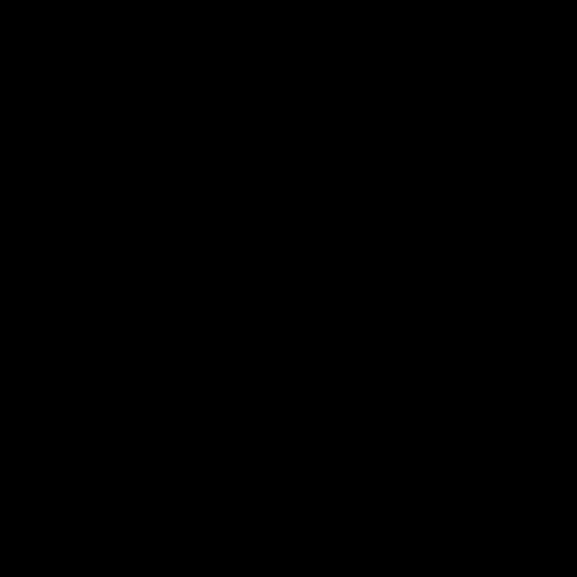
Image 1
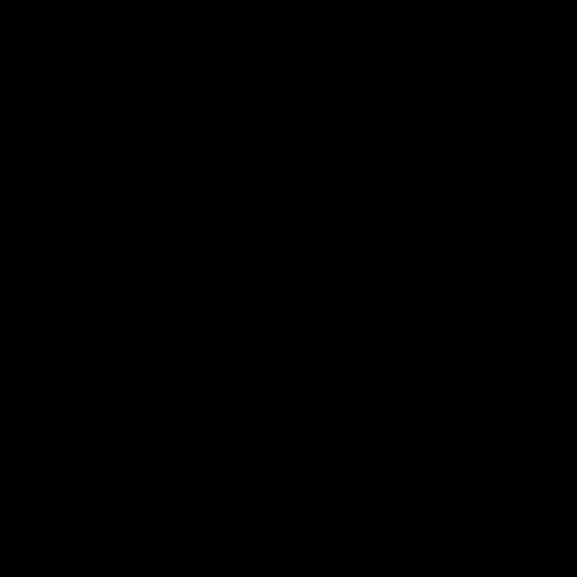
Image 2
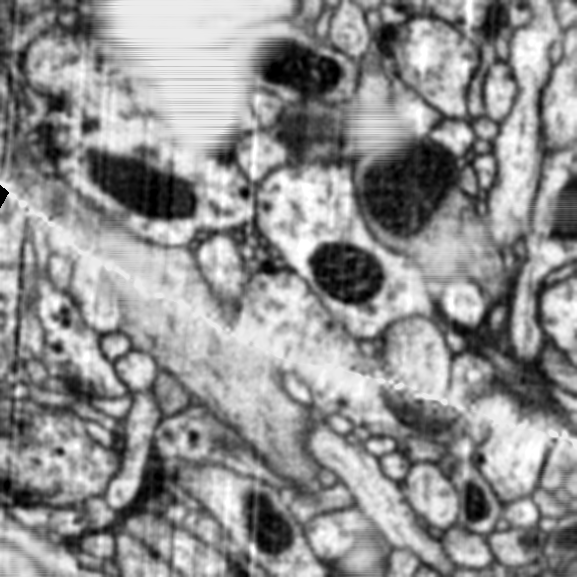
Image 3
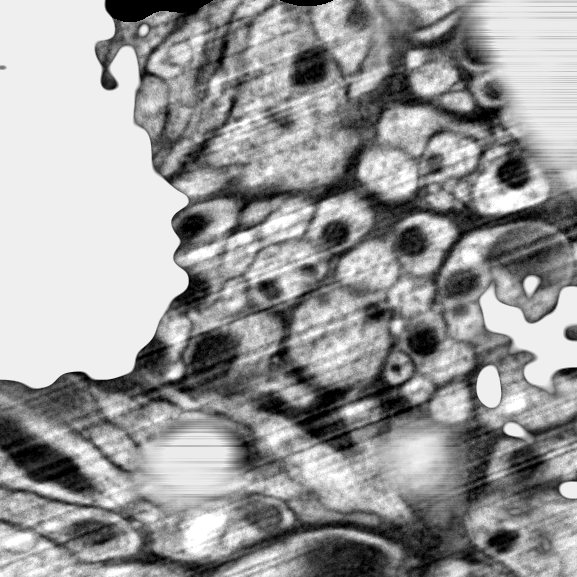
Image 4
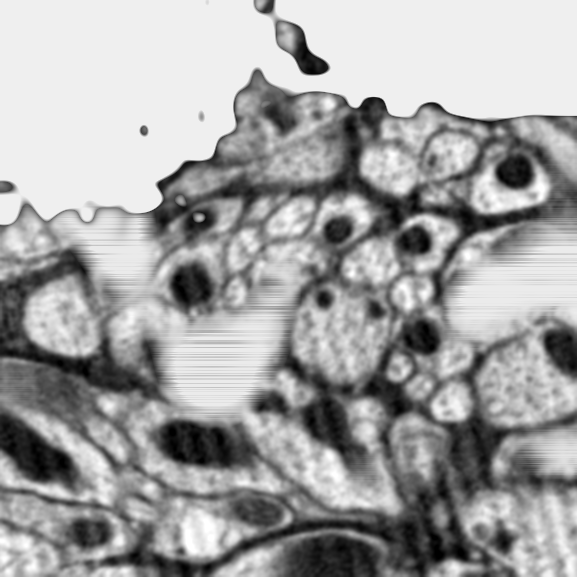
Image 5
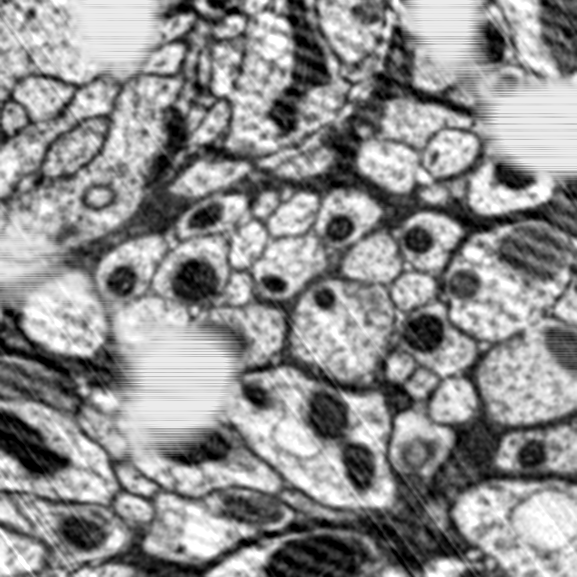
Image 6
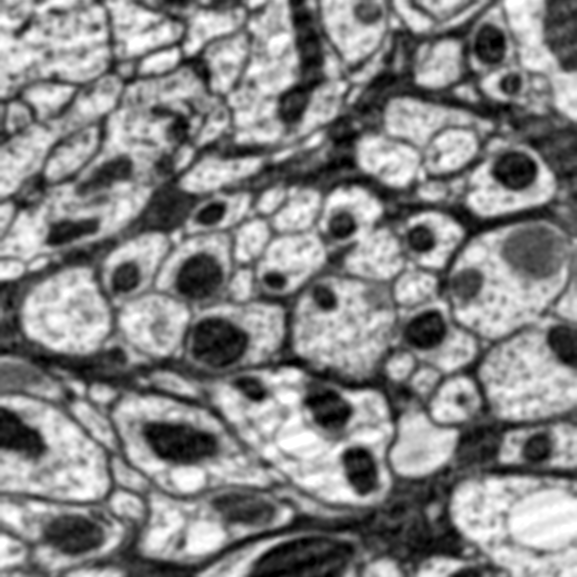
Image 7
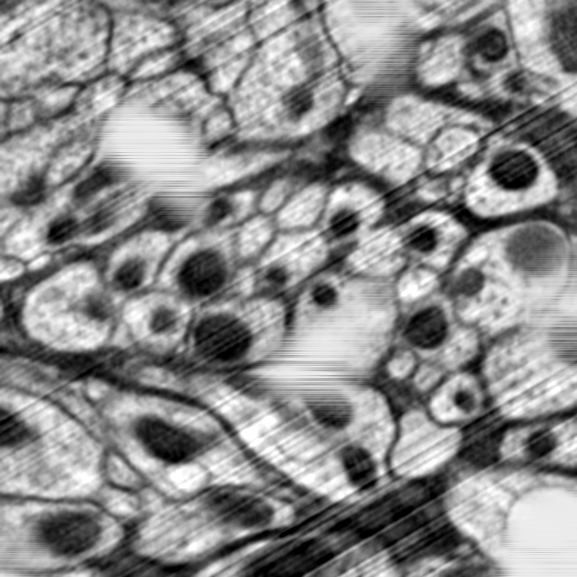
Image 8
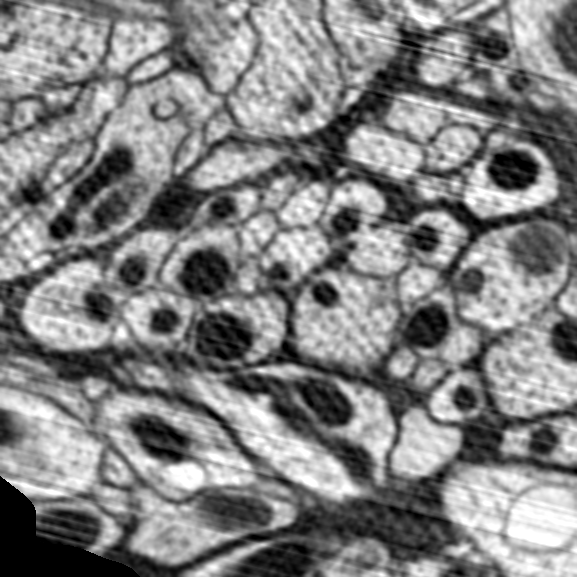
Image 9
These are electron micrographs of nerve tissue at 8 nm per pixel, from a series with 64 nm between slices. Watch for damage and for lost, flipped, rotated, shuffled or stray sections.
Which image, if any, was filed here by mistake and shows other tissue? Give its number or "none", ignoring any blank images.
3

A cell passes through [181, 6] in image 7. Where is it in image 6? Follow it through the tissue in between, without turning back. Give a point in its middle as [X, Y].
[234, 27]

